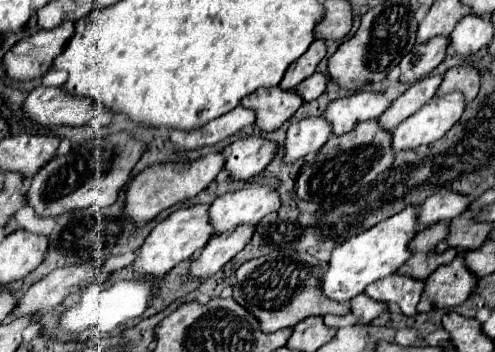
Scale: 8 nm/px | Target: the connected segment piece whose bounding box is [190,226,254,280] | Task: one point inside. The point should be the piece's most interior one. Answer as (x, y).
(220, 249)

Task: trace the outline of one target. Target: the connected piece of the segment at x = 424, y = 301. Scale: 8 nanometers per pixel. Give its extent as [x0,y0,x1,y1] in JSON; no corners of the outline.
[418,250,478,312]

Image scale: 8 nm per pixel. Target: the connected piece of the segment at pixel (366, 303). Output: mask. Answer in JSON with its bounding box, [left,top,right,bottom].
[324,294,388,328]

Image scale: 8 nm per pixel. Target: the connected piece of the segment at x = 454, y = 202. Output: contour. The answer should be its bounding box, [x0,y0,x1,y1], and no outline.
[418,188,472,228]

